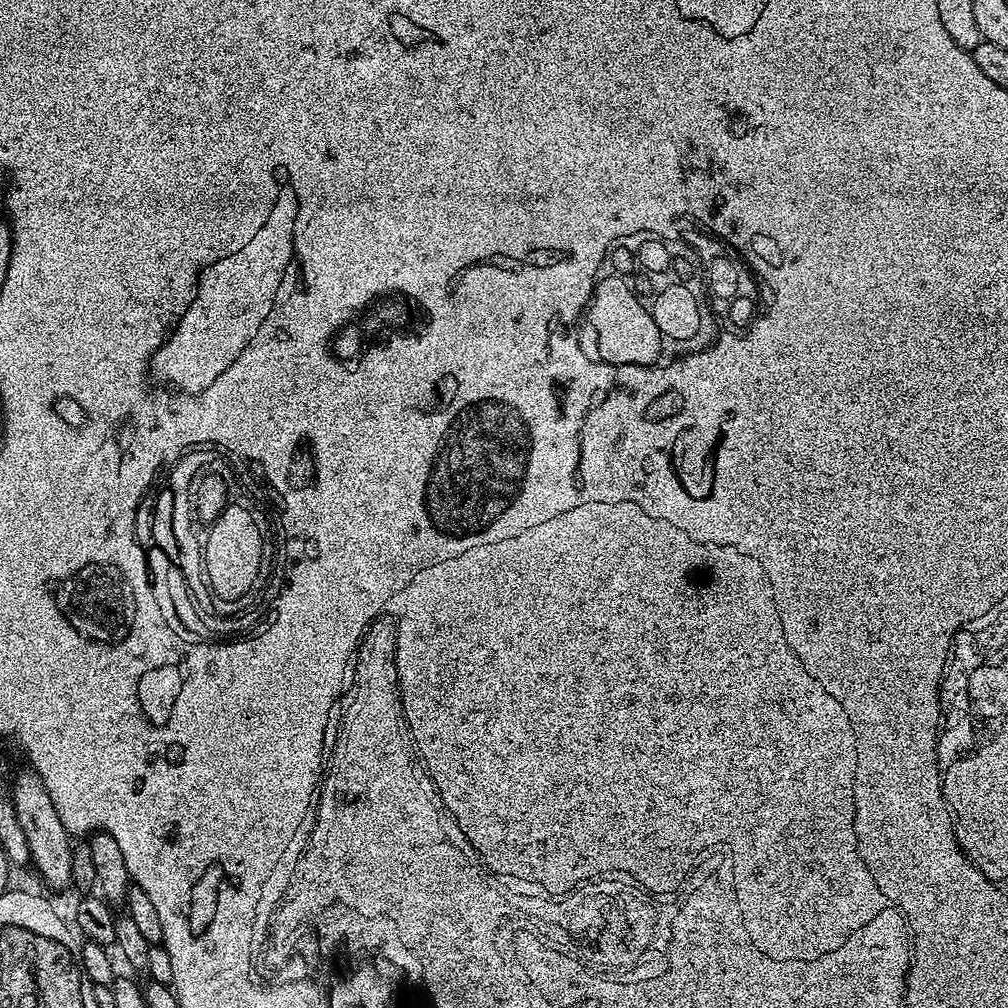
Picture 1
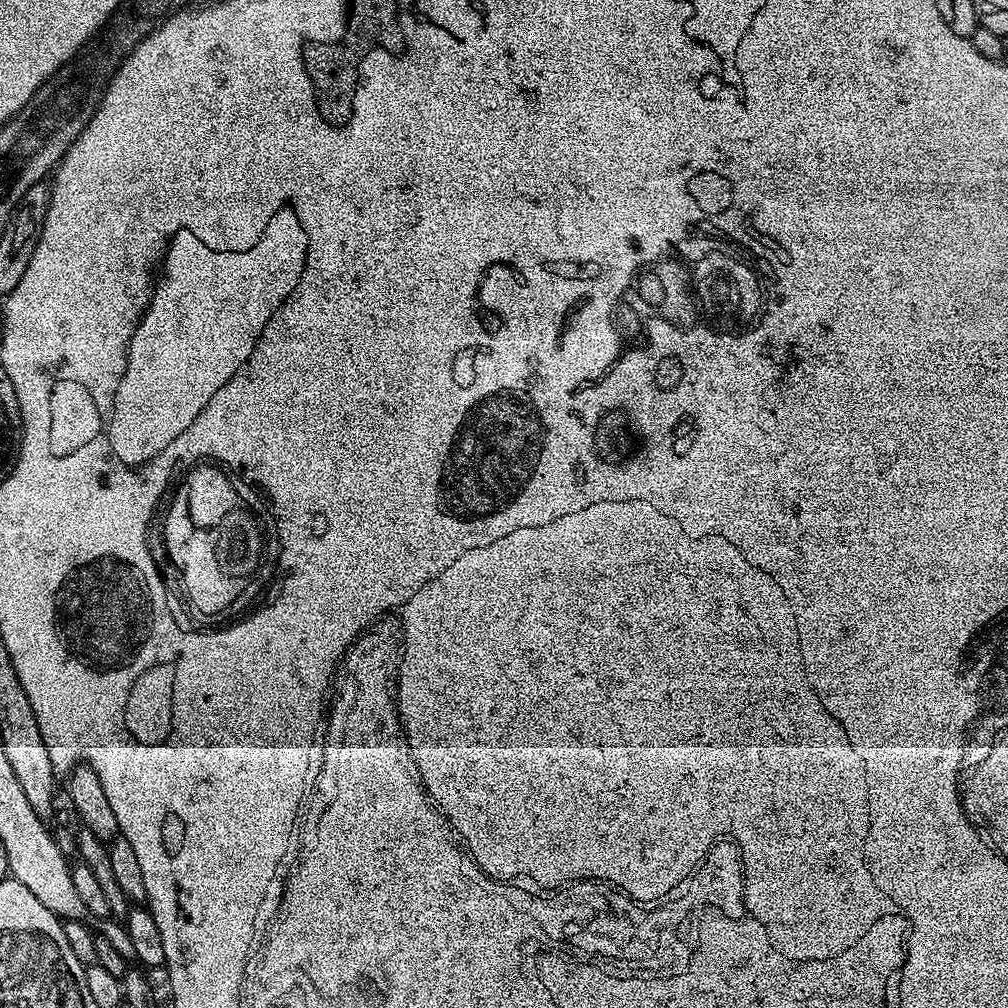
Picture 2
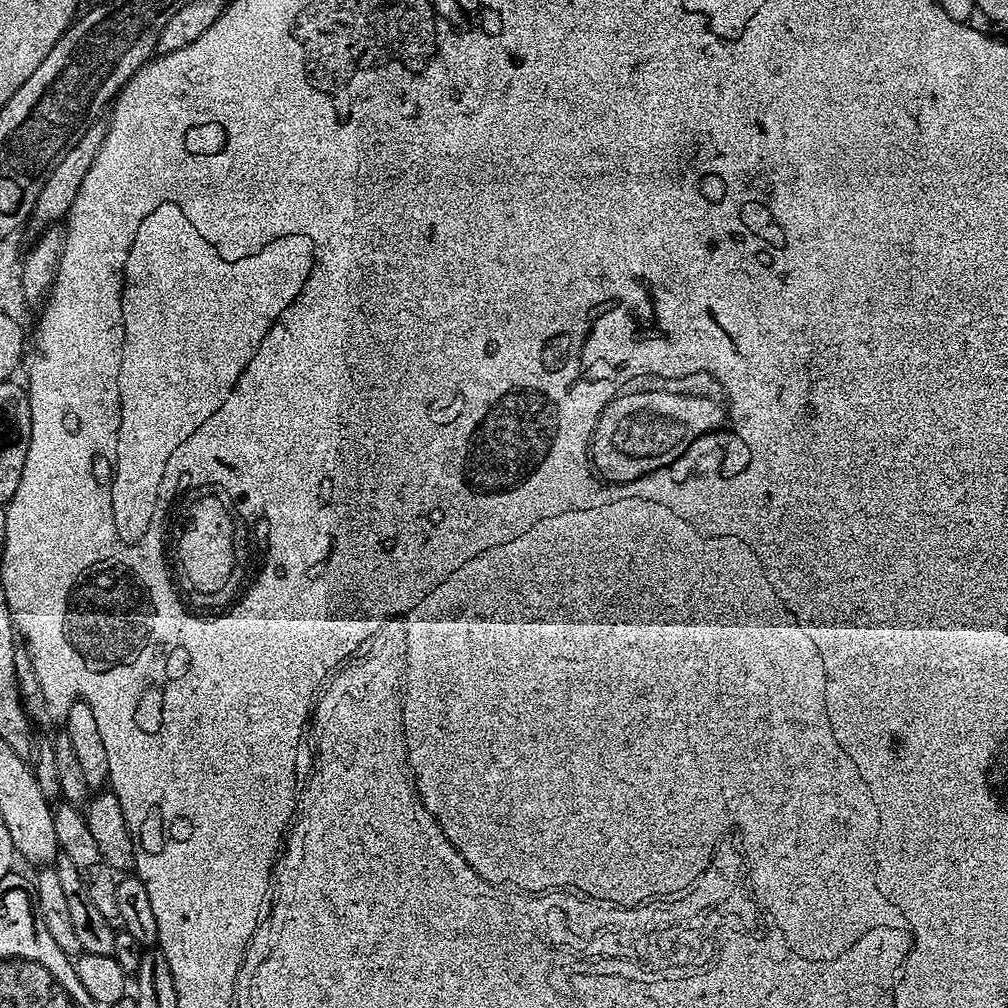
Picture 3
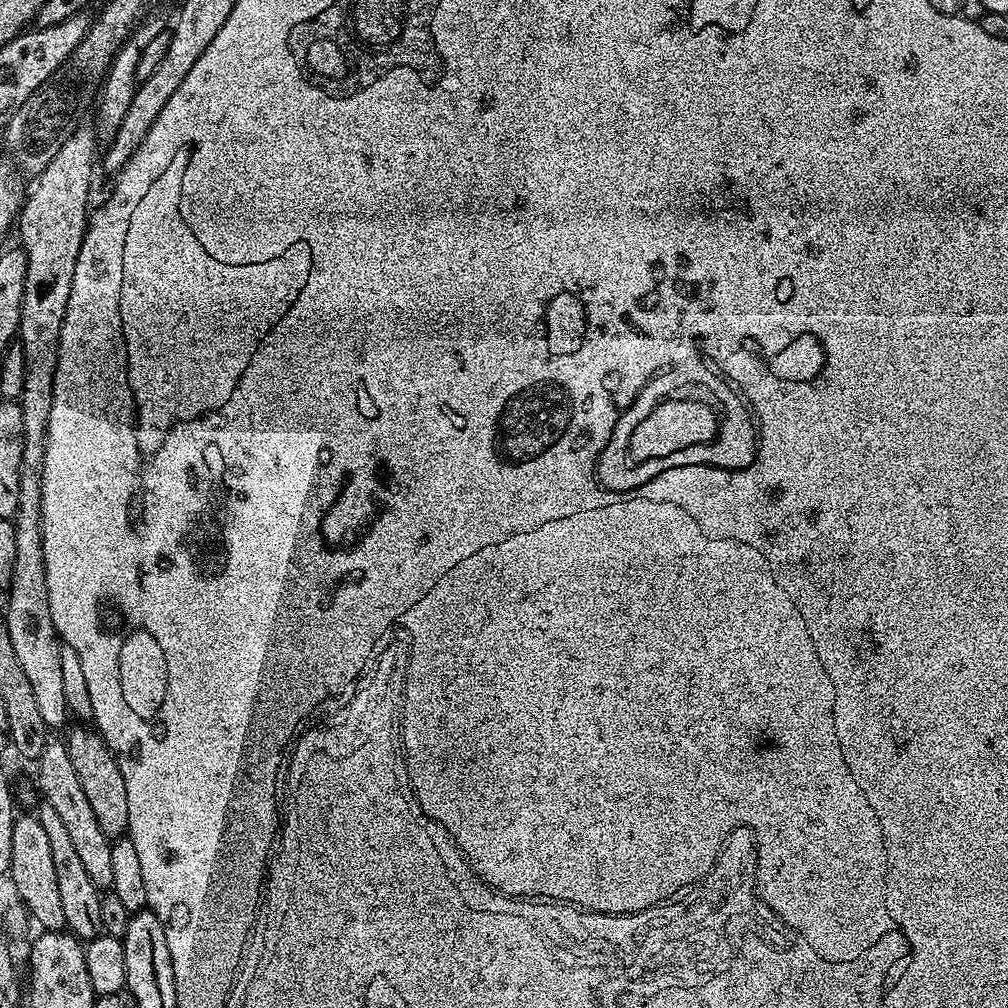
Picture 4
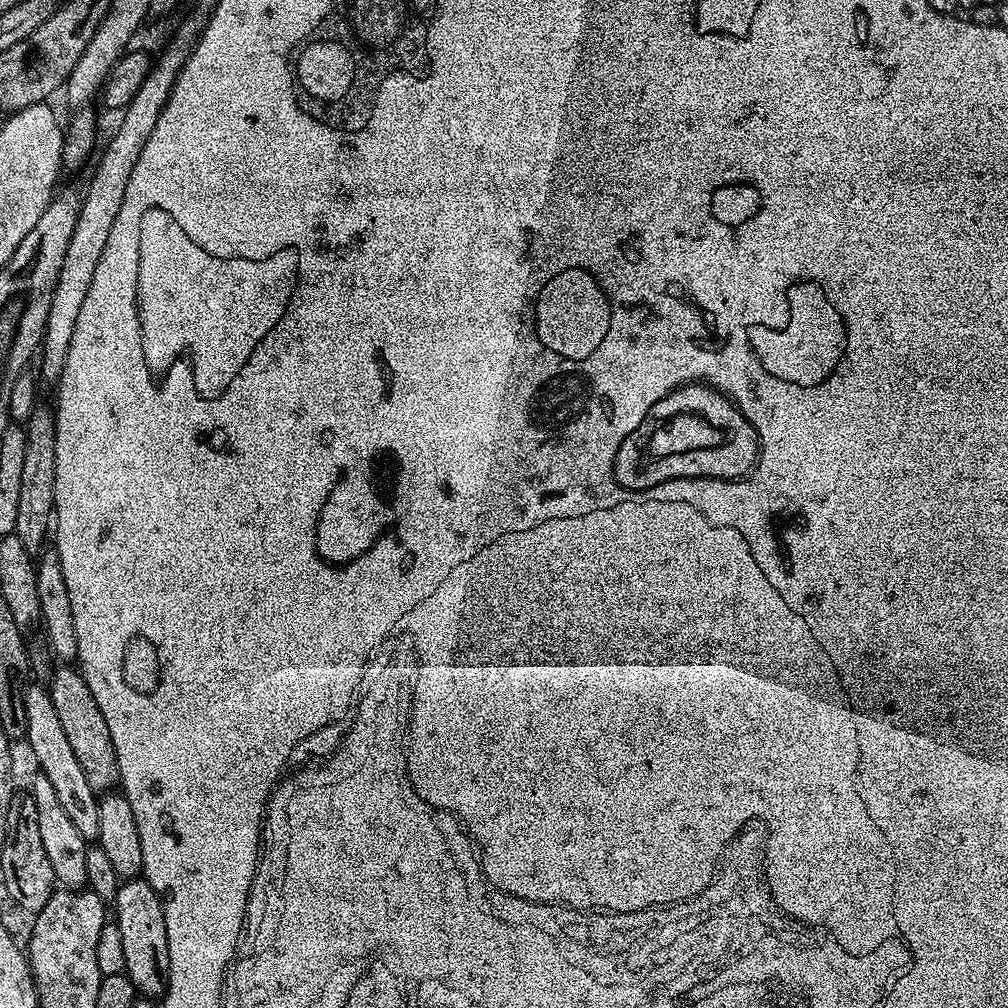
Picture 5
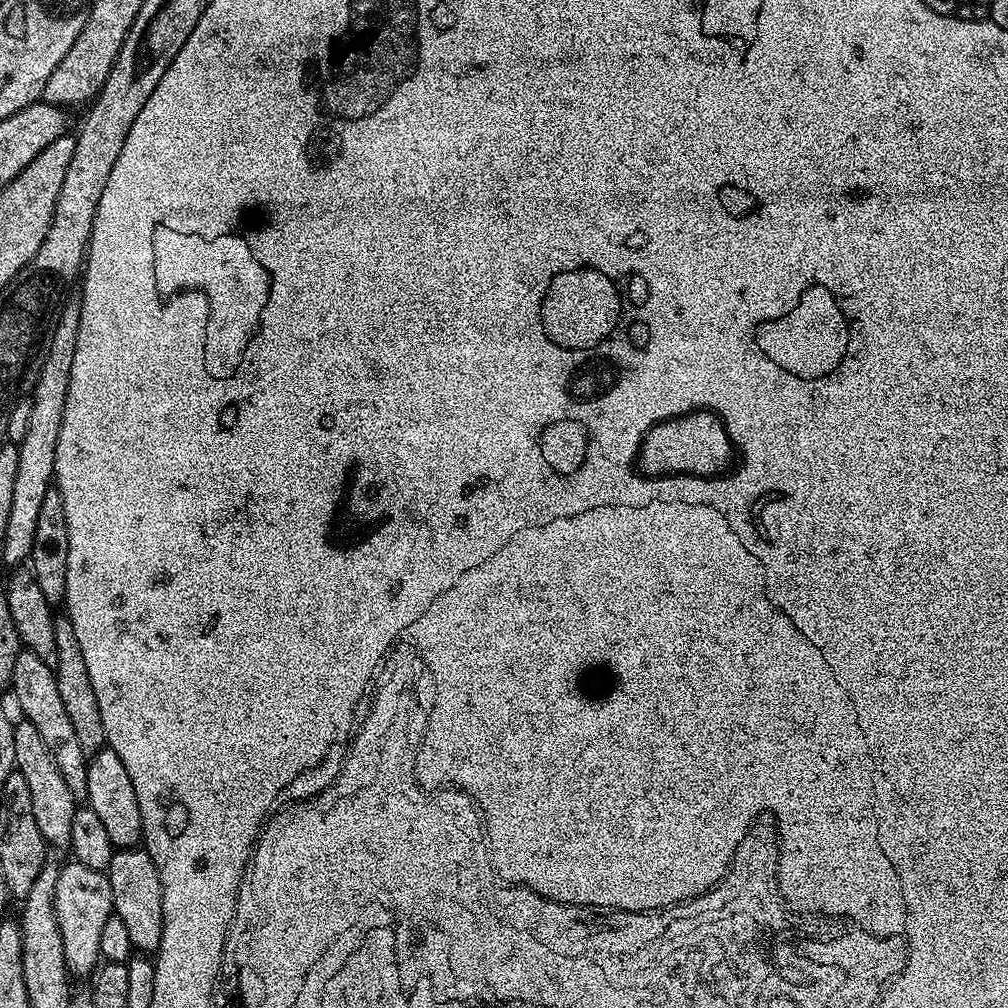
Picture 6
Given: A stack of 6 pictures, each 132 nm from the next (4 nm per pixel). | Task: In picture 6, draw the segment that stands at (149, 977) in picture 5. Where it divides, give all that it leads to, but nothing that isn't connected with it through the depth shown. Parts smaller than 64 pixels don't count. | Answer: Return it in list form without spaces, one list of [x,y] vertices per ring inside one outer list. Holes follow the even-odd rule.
[[[140,846],[113,851],[106,873],[112,891],[112,911],[122,918],[133,949],[155,954],[162,942],[162,882],[150,854]]]

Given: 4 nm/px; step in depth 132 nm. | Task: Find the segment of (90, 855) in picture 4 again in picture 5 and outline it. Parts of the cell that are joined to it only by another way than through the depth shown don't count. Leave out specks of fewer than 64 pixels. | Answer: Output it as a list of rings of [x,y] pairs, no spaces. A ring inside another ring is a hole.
[[[32,684],[22,692],[23,708],[25,710],[26,743],[32,751],[32,756],[36,759],[39,775],[45,776],[54,786],[54,791],[58,793],[58,799],[62,802],[62,807],[66,809],[78,829],[78,834],[89,842],[95,841],[100,835],[98,830],[98,806],[100,800],[98,793],[86,782],[86,773],[82,771],[82,766],[78,766],[78,757],[74,754],[74,749],[70,746],[70,741],[66,739],[66,734],[62,730],[62,722],[58,719],[58,710],[54,710],[54,702],[50,698],[48,688],[45,685]]]

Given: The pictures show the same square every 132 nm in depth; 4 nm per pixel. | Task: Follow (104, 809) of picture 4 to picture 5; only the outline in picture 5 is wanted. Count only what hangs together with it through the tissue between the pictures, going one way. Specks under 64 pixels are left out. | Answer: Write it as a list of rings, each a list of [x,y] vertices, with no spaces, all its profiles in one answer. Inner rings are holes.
[[[60,666],[52,676],[48,693],[54,702],[54,710],[58,710],[58,719],[62,722],[66,739],[70,741],[70,746],[78,757],[78,766],[82,766],[82,771],[86,773],[86,782],[90,782],[90,786],[98,794],[111,793],[120,783],[114,742],[106,727],[106,718],[102,718],[102,710],[98,710],[98,702],[94,702],[94,694],[90,694],[90,686],[86,686],[86,678],[79,667]]]

